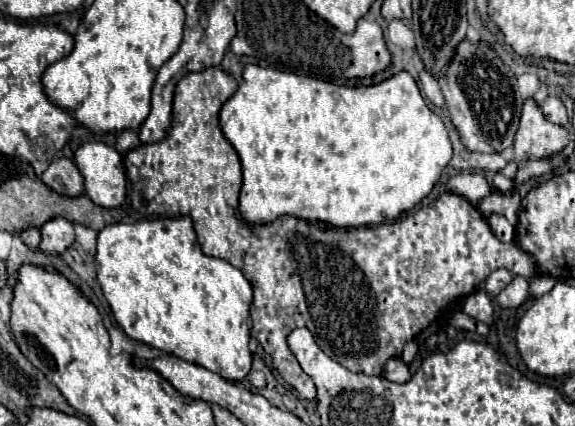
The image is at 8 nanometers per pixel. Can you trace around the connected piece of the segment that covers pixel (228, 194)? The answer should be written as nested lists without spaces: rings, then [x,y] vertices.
[[[217,66],[203,72],[191,72],[179,80],[173,98],[173,128],[169,136],[163,142],[147,148],[141,144],[139,148],[127,152],[127,162],[123,158],[123,164],[127,164],[127,178],[131,180],[131,204],[135,210],[159,218],[189,216],[203,254],[227,260],[243,272],[253,286],[251,334],[259,340],[265,354],[271,356],[273,368],[279,372],[279,376],[303,398],[315,398],[315,384],[311,384],[311,378],[301,370],[299,364],[293,364],[293,354],[287,348],[287,336],[293,328],[307,326],[317,338],[321,350],[351,372],[379,376],[383,374],[383,366],[389,358],[401,356],[407,340],[427,328],[455,298],[469,294],[493,270],[507,268],[527,280],[537,276],[539,270],[529,252],[525,252],[515,240],[507,244],[501,242],[491,232],[487,218],[465,198],[451,192],[441,194],[437,206],[423,206],[407,212],[401,220],[379,226],[351,228],[349,232],[319,228],[289,216],[289,236],[285,236],[281,224],[279,228],[275,224],[275,248],[271,248],[267,240],[259,240],[253,234],[241,216],[237,220],[239,188],[242,185],[241,162],[235,148],[219,128],[219,110],[235,90],[237,82]]]

